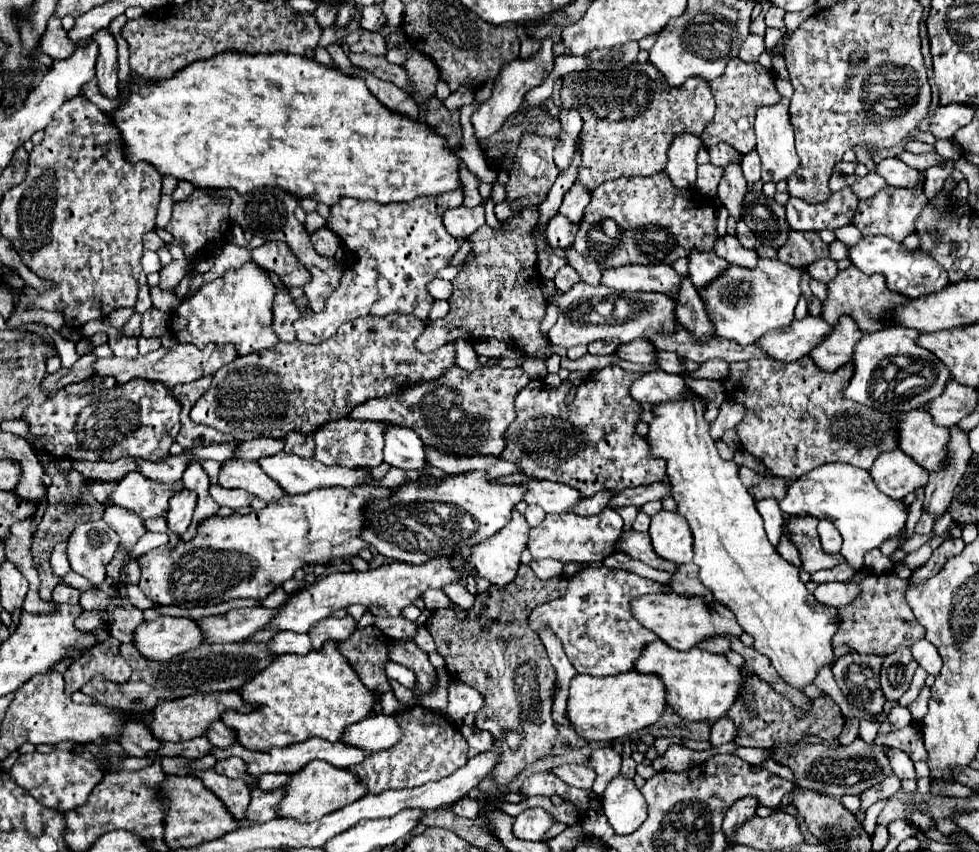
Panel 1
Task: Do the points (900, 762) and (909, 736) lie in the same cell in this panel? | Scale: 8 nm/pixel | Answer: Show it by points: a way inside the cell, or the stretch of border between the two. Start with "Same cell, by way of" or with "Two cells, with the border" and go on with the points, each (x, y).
Two cells, with the border (888, 749), (898, 748), (899, 750), (903, 750), (903, 752), (906, 752), (911, 757), (911, 760), (914, 761)

